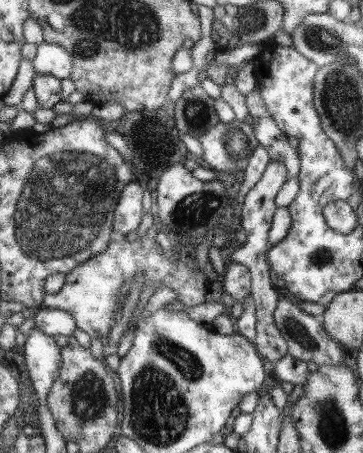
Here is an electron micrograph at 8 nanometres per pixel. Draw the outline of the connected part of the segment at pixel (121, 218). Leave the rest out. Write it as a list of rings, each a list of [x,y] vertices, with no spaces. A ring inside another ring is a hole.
[[[129,183],[120,197],[120,203],[116,207],[115,221],[112,223],[112,230],[122,233],[124,236],[135,231],[143,217],[143,189],[137,183]]]

